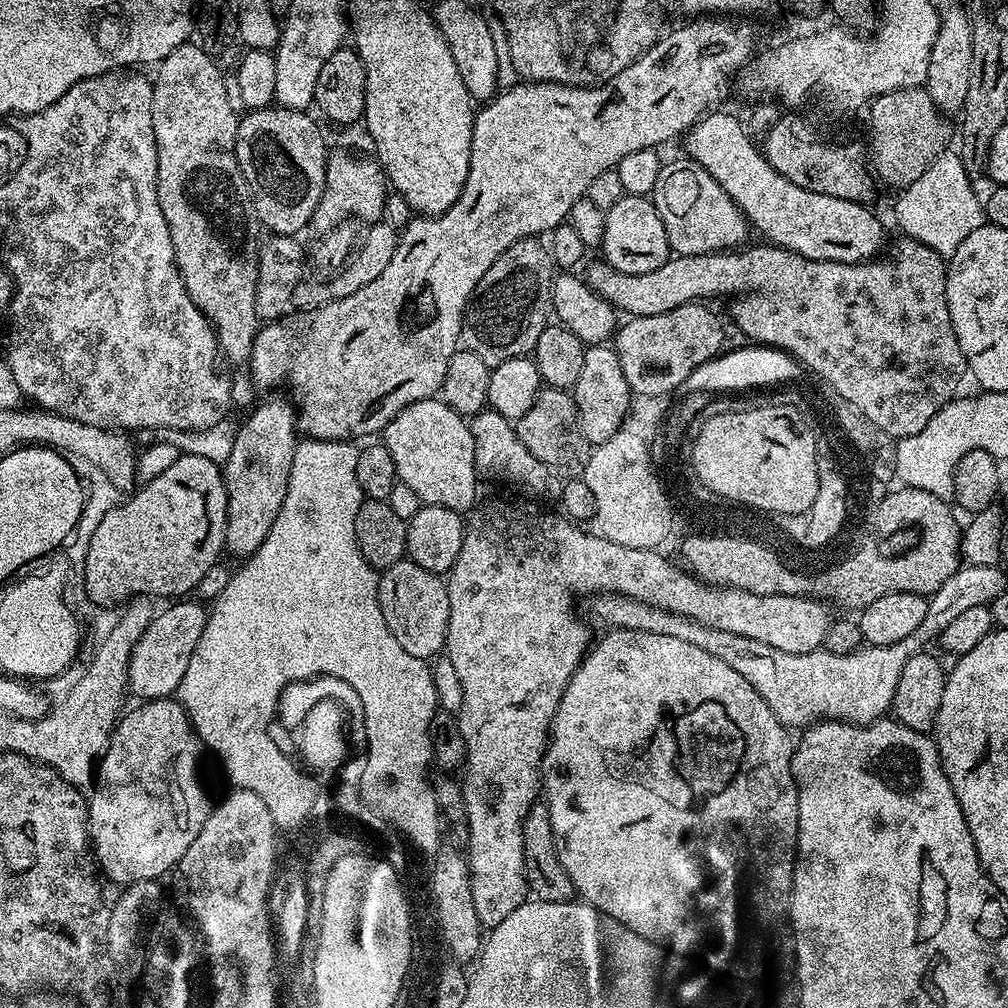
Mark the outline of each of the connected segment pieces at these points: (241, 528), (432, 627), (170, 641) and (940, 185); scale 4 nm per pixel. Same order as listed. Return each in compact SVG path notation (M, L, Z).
M272 394L244 420L244 425L232 440L228 457L222 460L224 485L226 486L226 538L227 555L247 558L262 546L282 502L286 498L286 486L290 478L290 466L294 462L294 450L298 443L296 409L291 399Z
M407 558L383 569L379 577L378 602L382 606L382 618L386 618L386 626L390 626L390 634L398 638L402 650L422 661L427 661L428 656L439 657L445 651L450 622L447 583L437 573L422 570L422 566Z
M184 598L172 602L165 612L157 611L145 632L133 646L130 663L130 692L137 701L163 700L171 697L182 682L182 674L186 674L186 665L190 662L190 654L198 646L202 638L202 630L206 626L210 612L203 603L192 598Z
M945 150L941 156L934 158L934 162L930 162L922 178L899 193L896 220L904 231L901 233L907 239L930 246L930 250L934 250L939 256L951 258L958 246L962 246L962 242L966 242L966 238L970 238L974 230L986 223L984 205L981 197L976 197L972 184L973 177L969 176L962 158L955 151Z

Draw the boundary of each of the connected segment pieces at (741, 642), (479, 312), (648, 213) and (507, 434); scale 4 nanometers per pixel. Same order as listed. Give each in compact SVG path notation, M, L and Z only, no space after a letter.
M964 564L954 574L950 574L950 578L946 578L946 582L942 582L942 586L938 586L938 590L927 597L928 605L926 606L926 614L922 617L922 622L912 631L907 638L902 638L902 642L894 642L890 646L874 646L873 644L861 646L854 649L850 654L834 654L827 650L817 650L810 654L786 654L786 650L774 650L770 646L766 646L766 642L754 642L754 638L742 638L738 634L730 634L730 630L714 630L707 628L706 625L700 624L696 620L691 620L689 616L683 616L677 612L668 612L664 608L655 608L653 604L647 604L641 600L636 600L633 596L624 596L621 592L605 592L597 595L596 600L592 604L592 612L601 620L602 623L608 624L612 628L629 628L630 630L646 630L650 634L666 634L670 638L678 638L682 642L690 642L690 646L698 646L698 650L706 650L706 654L714 654L714 658L722 658L722 662L726 662L726 666L731 666L738 674L742 674L742 678L746 678L746 682L750 682L750 686L754 686L754 690L758 690L758 694L762 694L762 702L766 702L766 706L770 706L770 710L774 710L774 714L784 723L784 727L789 730L800 730L805 726L822 720L842 720L850 724L871 724L873 720L881 719L891 709L892 699L894 698L894 690L898 690L898 678L902 676L902 666L906 666L906 662L910 658L914 658L914 654L925 651L929 647L928 643L939 641L940 632L946 630L946 626L950 622L954 622L954 618L958 618L958 614L962 614L962 610L970 610L970 606L989 605L998 594L1006 591L1004 584L1004 576L1000 573L1001 569L996 566L974 566L973 564Z
M529 238L514 242L510 250L506 250L497 258L494 266L490 266L490 270L482 274L482 282L478 282L472 297L468 300L468 305L464 307L464 317L460 327L463 347L478 354L478 358L482 358L482 362L490 366L501 364L510 358L535 353L538 334L542 334L542 330L550 322L553 279L554 265L545 245L539 239Z
M624 195L614 206L604 213L605 230L602 243L602 256L611 268L619 272L634 274L650 274L650 270L658 270L670 258L666 226L662 226L662 218L658 218L658 210L652 205L648 196Z
M477 414L471 417L470 427L474 438L474 462L476 471L481 477L489 476L500 484L509 484L517 488L524 496L533 496L536 500L555 501L560 495L562 480L557 473L552 472L543 462L538 462L516 433L513 421L495 414Z

